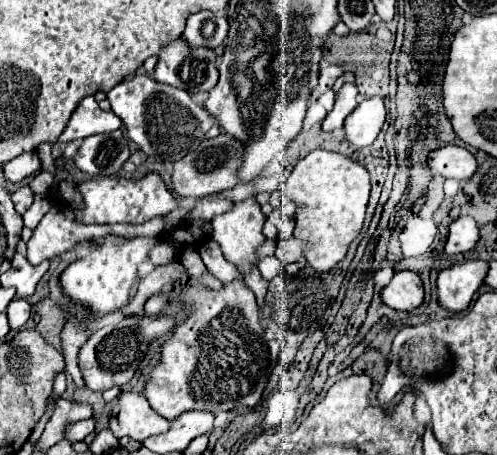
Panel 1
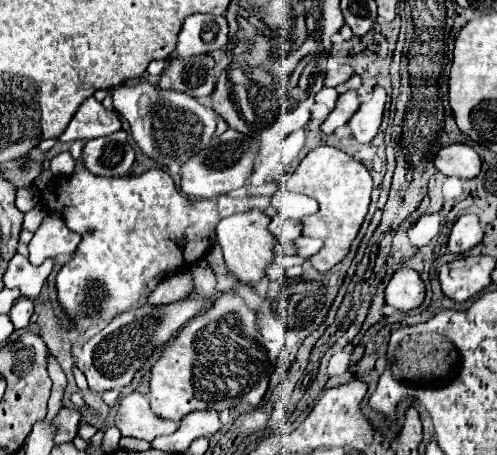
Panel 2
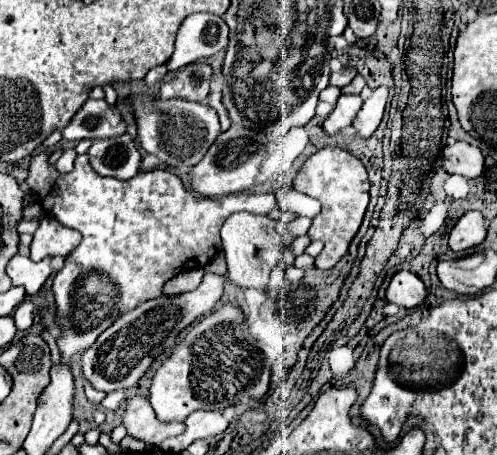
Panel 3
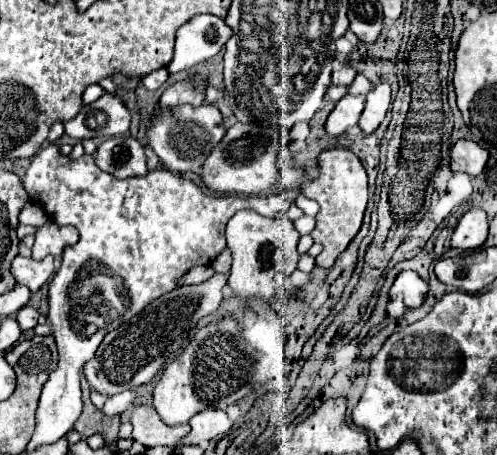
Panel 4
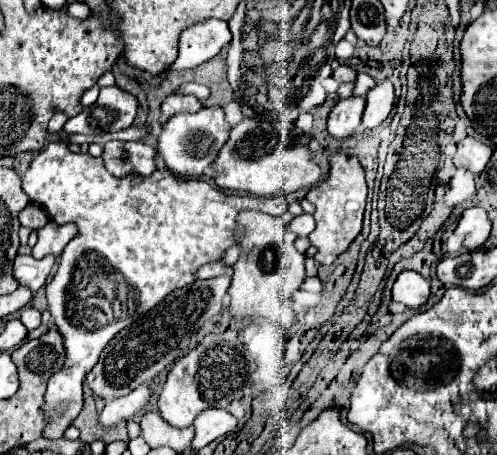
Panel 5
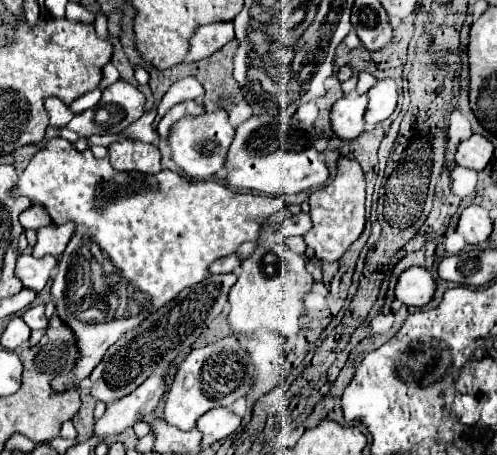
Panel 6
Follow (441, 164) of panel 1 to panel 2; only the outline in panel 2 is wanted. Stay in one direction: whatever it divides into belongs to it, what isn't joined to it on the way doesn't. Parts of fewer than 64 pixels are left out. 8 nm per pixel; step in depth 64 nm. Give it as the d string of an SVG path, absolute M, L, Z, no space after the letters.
M448 144L434 156L434 168L446 176L458 176L462 180L476 178L480 172L480 156L466 144Z

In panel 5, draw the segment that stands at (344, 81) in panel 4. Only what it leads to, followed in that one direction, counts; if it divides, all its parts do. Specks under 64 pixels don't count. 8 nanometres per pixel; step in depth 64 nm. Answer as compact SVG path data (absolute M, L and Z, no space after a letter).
M338 66L334 72L332 72L332 78L336 82L354 82L356 80L356 70L350 68L350 66Z

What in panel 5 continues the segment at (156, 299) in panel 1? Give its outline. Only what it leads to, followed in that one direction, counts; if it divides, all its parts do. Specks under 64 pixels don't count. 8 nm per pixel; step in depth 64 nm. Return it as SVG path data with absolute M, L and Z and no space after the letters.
M210 262L210 264L204 264L198 272L196 272L196 278L198 280L208 280L208 278L214 278L214 276L222 276L222 274L228 274L230 268L224 266L222 262Z

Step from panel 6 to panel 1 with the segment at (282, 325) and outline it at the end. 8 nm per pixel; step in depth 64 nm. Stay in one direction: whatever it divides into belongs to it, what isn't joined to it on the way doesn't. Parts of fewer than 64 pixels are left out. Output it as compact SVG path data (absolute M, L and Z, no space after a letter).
M254 196L236 202L228 212L214 216L212 218L212 240L216 240L224 252L224 256L236 264L242 272L248 272L250 266L258 264L258 256L256 256L256 248L266 240L262 234L262 224L264 224L264 214L260 210L260 204L256 202Z

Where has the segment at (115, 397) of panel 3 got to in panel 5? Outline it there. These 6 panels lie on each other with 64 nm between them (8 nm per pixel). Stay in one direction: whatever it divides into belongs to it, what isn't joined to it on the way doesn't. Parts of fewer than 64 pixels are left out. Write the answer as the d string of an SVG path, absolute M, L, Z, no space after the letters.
M142 384L136 390L132 390L130 394L106 402L106 406L100 414L100 424L116 426L118 422L126 422L130 416L144 412L144 404L148 402L148 398L150 398L150 386Z

